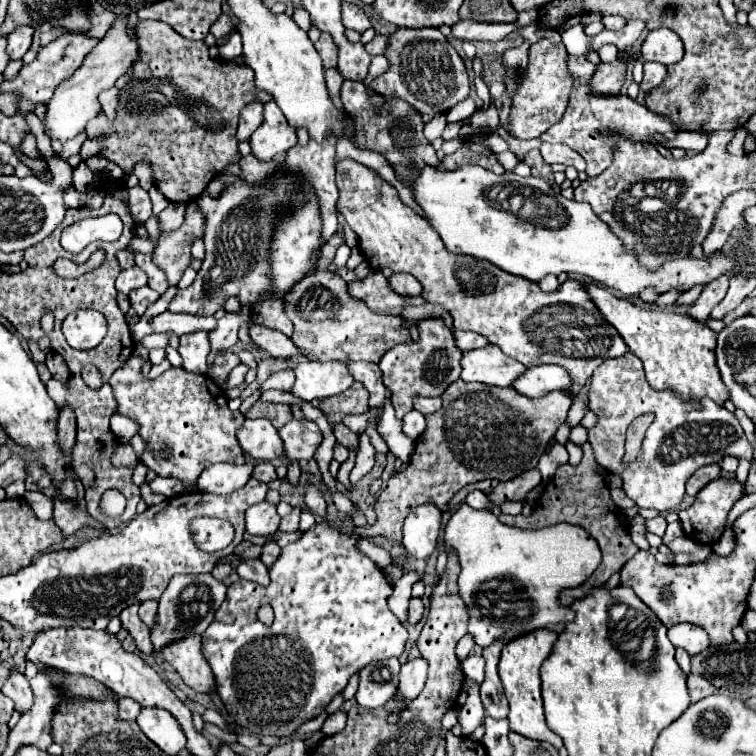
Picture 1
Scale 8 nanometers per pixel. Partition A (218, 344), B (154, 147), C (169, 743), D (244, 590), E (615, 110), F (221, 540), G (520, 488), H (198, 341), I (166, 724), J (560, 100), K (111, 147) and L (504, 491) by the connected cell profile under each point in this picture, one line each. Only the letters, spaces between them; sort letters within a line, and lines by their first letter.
A
B K
C I
D
E
F
G L
H
J

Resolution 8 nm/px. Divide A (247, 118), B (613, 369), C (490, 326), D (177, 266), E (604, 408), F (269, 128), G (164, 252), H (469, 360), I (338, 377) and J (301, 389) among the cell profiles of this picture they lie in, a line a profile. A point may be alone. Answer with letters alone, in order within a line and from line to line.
A
B E
C
D G
F
H
I J

